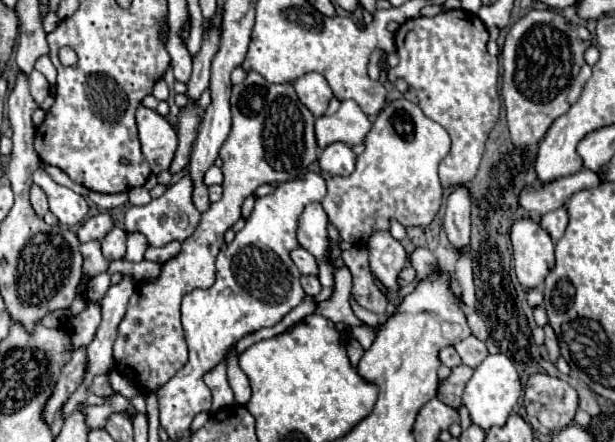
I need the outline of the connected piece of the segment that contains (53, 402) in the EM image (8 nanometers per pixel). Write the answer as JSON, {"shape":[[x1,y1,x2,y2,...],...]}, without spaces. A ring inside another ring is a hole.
{"shape":[[85,347,73,351,71,361,67,365,63,365,63,369,61,369,61,375,53,389,53,395,47,399,45,409,43,409,43,421,47,425,53,425,57,409,61,409,63,403,67,401,67,397,79,387,83,369,85,369]]}

